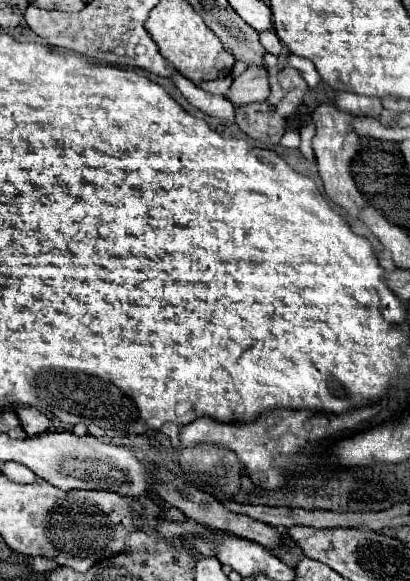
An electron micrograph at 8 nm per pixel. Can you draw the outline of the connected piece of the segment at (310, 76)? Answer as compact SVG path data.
M289 56L289 62L287 62L289 66L295 66L301 74L303 74L303 78L305 78L305 82L309 84L309 88L315 88L319 82L321 82L321 78L319 78L319 74L317 74L317 70L315 70L315 66L313 66L313 62L309 62L307 58L301 58L301 56Z

